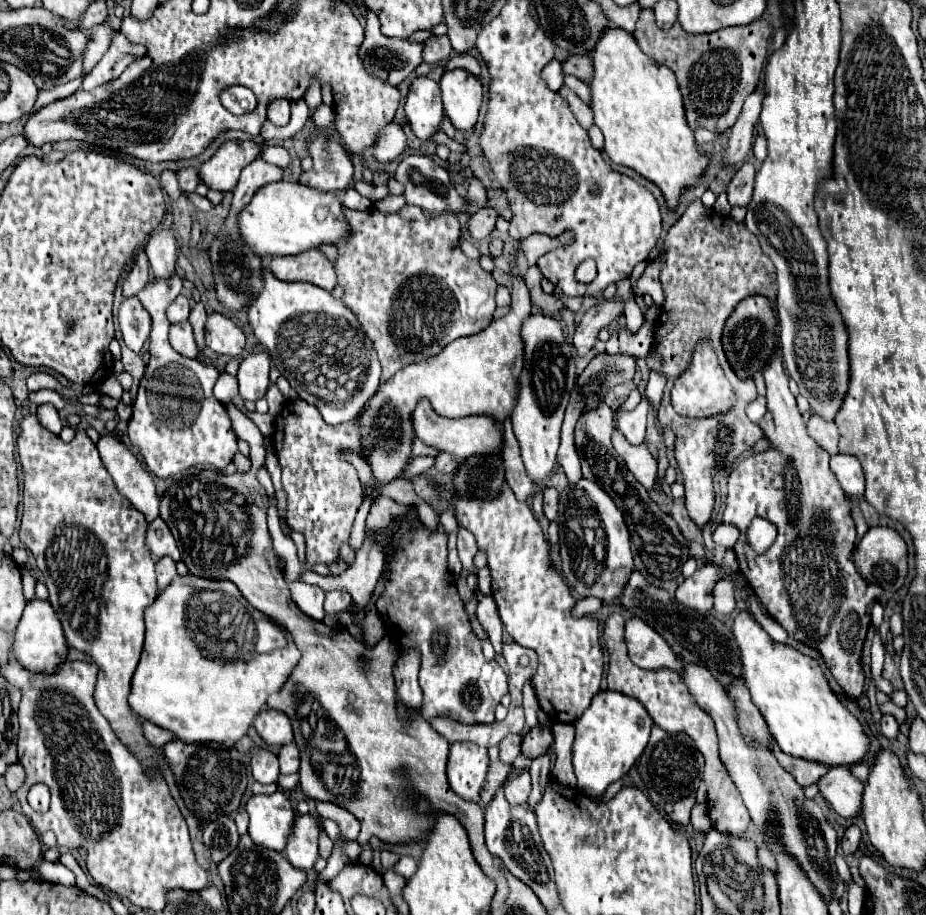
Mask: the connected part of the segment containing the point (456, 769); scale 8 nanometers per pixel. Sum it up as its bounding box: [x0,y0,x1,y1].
[446,744,488,802]

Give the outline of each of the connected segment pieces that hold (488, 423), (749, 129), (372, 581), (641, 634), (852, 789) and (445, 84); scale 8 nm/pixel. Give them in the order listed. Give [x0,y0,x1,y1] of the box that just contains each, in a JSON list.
[[412,400,504,460],[726,90,766,166],[289,531,384,610],[626,618,678,670],[818,768,864,818],[440,70,484,132]]

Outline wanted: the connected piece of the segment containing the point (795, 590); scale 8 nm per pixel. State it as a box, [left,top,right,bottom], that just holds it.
[722,352,882,700]

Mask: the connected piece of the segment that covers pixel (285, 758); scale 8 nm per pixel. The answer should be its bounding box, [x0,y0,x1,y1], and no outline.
[278,742,300,774]

